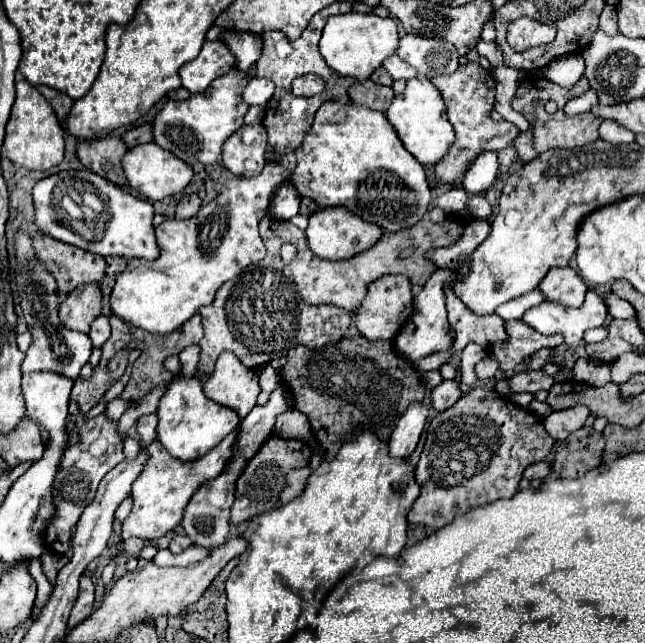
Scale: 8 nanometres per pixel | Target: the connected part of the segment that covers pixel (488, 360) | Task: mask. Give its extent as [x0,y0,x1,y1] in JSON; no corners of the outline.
[475,355,499,379]

